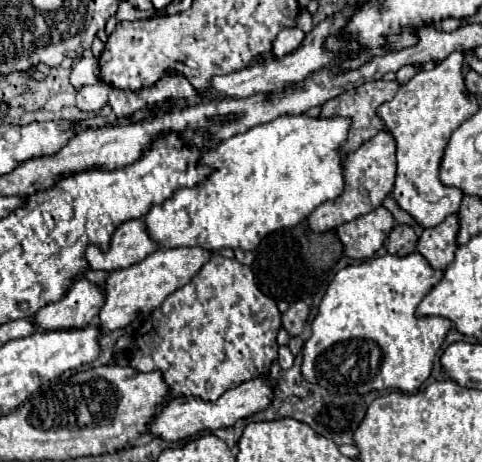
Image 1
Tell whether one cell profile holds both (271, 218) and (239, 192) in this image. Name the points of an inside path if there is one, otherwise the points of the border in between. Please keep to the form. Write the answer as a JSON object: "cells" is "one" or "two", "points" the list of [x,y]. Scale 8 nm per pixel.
{"cells":"one","points":[[259,206]]}

